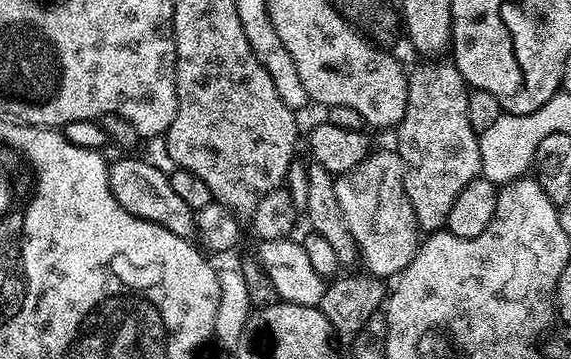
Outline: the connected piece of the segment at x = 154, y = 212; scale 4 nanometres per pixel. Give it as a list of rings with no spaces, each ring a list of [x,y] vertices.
[[[119,159],[108,166],[107,172],[113,197],[117,197],[119,204],[129,213],[138,219],[161,225],[182,239],[191,239],[196,234],[195,212],[175,192],[166,170],[163,172],[161,168],[143,159]]]

